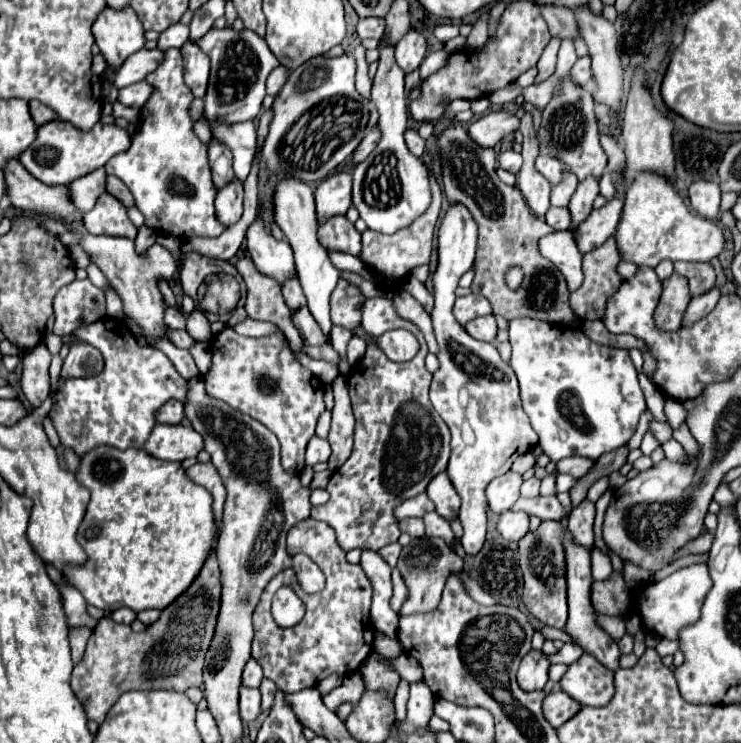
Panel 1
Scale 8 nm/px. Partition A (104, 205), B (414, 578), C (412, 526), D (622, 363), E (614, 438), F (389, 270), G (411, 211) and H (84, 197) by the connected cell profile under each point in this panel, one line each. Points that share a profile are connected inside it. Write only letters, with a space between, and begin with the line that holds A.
A
B
C
D E
F
G
H

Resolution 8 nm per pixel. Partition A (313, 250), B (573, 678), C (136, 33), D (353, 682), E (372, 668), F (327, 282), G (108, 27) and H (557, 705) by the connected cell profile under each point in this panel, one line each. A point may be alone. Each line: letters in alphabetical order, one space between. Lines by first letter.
A F
B
C G
D
E
H

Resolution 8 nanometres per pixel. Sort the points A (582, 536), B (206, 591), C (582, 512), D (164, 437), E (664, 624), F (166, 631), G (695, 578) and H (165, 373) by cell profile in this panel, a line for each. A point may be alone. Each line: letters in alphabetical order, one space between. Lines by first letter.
A C
B F
D
E G
H

